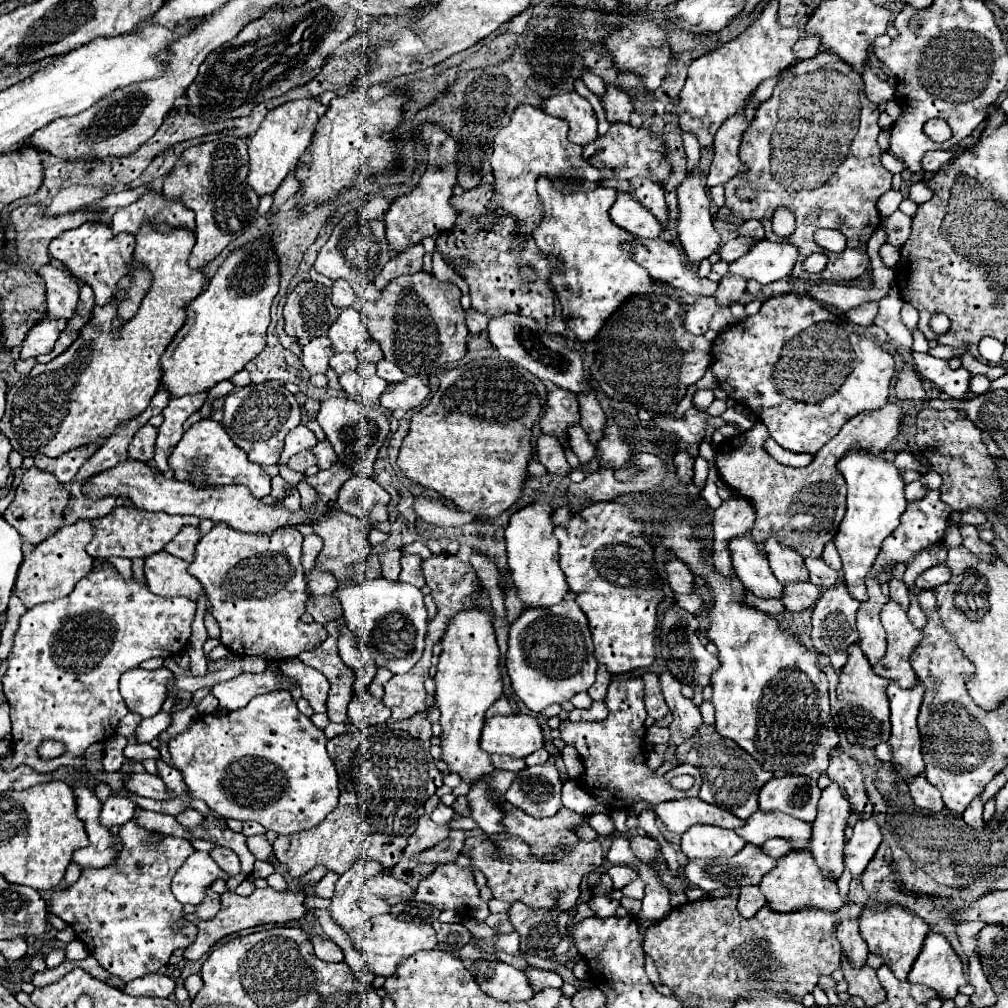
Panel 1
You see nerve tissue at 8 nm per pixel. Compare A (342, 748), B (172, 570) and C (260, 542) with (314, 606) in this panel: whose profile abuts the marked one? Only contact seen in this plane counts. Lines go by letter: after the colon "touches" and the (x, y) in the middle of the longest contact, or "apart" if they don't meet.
A: apart
B: apart
C: touches (305, 603)

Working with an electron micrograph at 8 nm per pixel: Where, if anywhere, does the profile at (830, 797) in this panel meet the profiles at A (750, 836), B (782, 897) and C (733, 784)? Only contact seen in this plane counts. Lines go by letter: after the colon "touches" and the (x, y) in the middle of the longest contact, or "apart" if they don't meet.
A: touches (810, 836)
B: touches (819, 866)
C: apart

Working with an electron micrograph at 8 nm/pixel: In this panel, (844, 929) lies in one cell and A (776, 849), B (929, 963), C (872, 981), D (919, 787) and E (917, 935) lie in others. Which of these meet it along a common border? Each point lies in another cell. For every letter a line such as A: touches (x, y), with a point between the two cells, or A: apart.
A: apart
B: apart
C: touches (852, 962)
D: apart
E: touches (863, 938)

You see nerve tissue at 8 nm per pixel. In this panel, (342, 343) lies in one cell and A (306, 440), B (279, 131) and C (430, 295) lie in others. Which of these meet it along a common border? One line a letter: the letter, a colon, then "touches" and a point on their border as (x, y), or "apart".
A: apart
B: apart
C: touches (365, 323)

